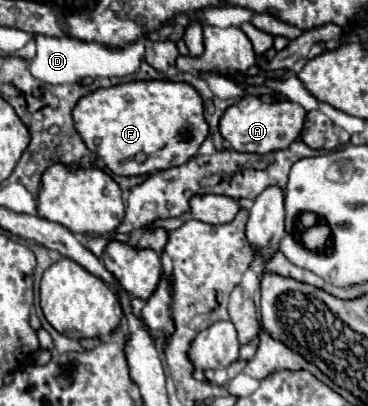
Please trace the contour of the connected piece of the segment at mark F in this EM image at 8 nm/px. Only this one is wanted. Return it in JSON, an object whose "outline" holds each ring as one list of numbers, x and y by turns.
{"outline":[[140,80,126,82,110,88,98,88,96,92,78,100,72,110,78,134,90,152,94,152,114,174,120,176,142,176,158,170,168,170,182,166,198,154,200,144,208,136,208,124,202,116,200,94,184,82,160,82,160,80]]}

